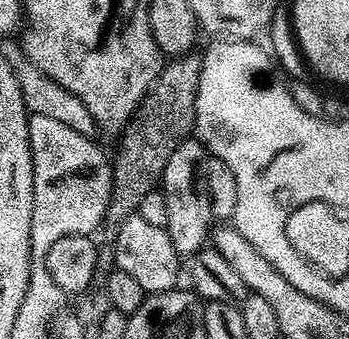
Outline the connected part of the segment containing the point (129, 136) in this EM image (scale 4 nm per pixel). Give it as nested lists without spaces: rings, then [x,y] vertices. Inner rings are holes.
[[[195,53],[168,60],[144,97],[139,109],[120,132],[117,157],[112,160],[109,207],[101,234],[106,240],[98,246],[97,268],[92,284],[101,287],[115,268],[115,241],[125,219],[134,216],[142,199],[162,182],[165,166],[173,151],[194,132],[197,87],[202,58]]]

